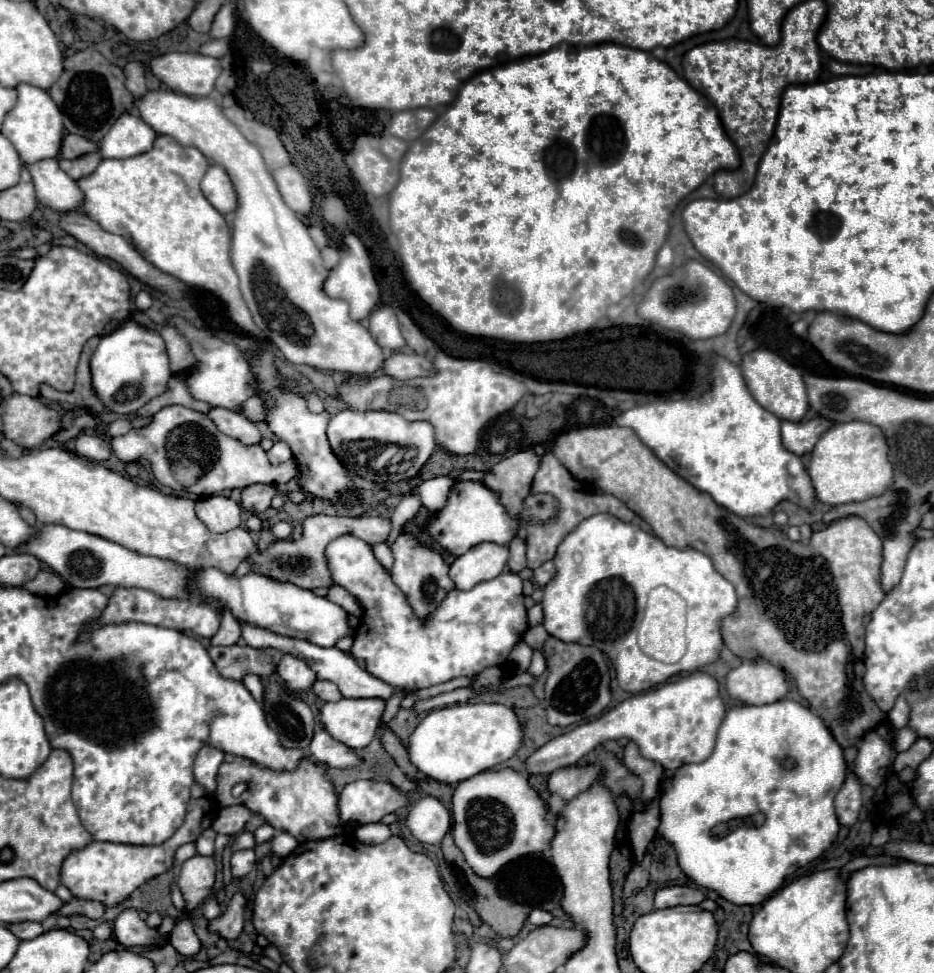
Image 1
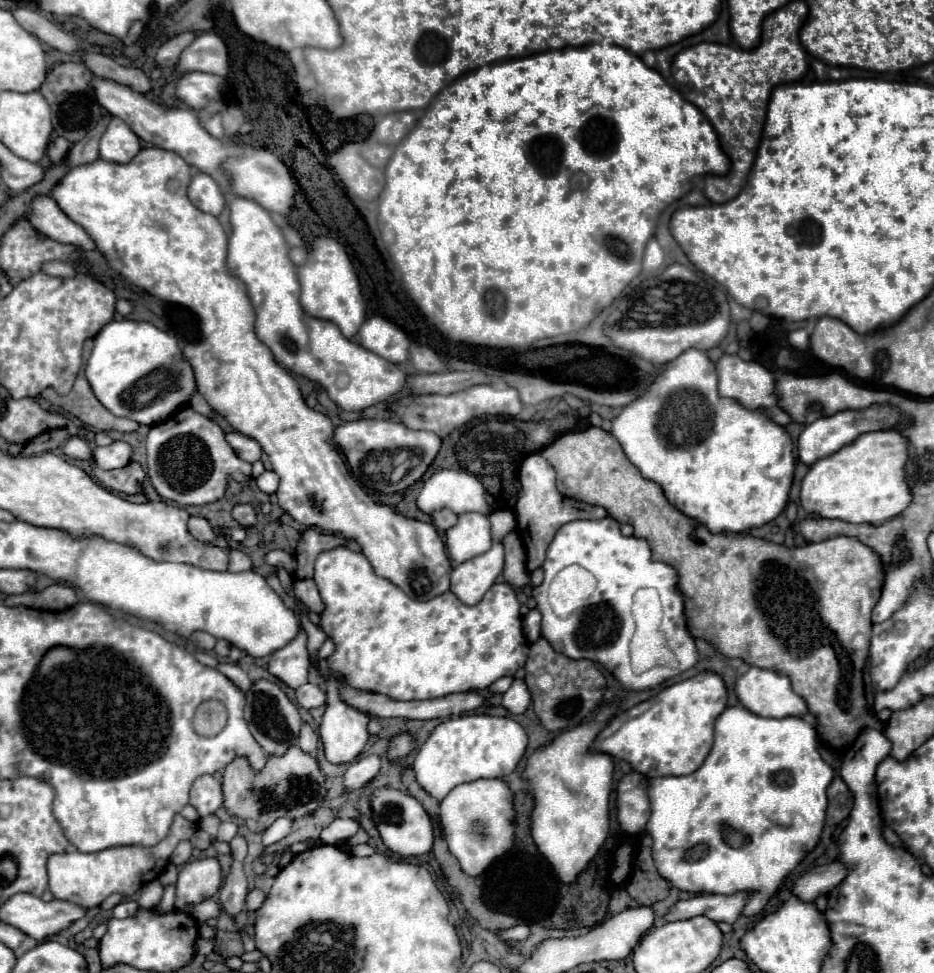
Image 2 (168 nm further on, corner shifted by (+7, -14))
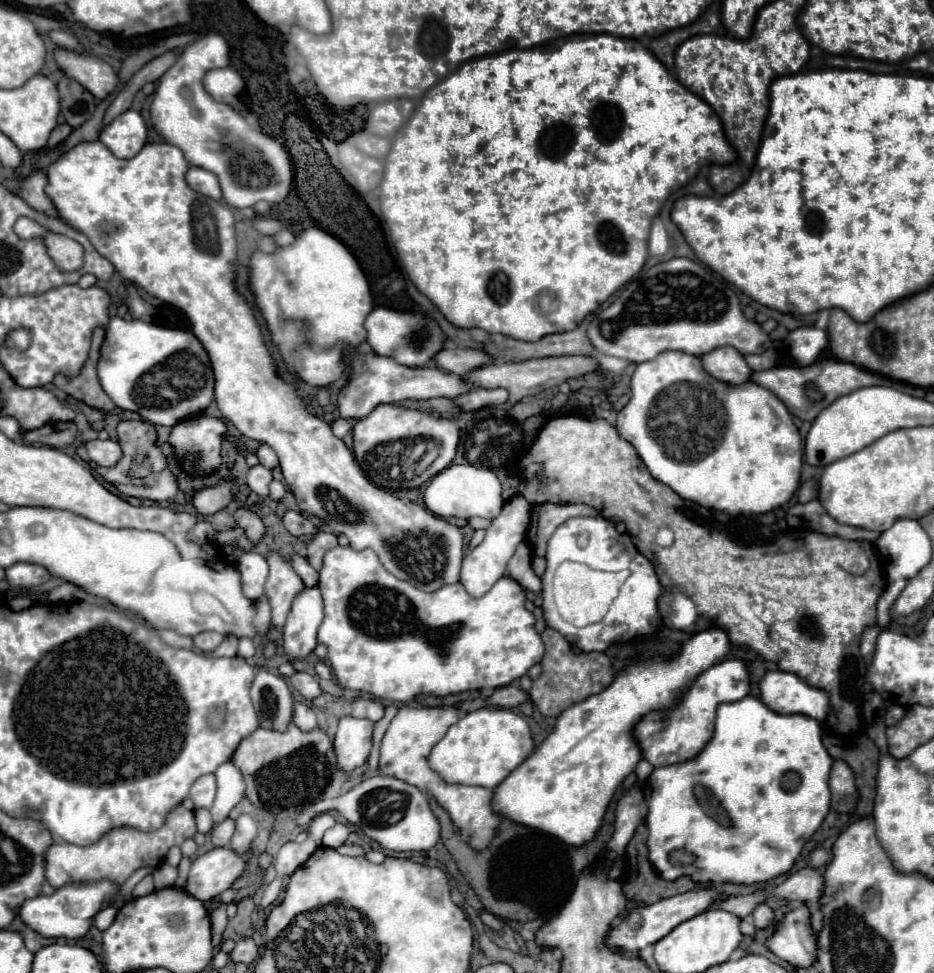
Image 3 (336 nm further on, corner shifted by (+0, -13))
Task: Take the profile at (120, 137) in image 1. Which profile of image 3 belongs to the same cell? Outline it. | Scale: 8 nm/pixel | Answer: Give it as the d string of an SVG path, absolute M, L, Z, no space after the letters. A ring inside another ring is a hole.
M129 109L123 115L119 115L109 127L105 127L99 135L99 141L103 141L113 155L119 159L131 159L135 157L147 139L147 127L143 123L143 117Z

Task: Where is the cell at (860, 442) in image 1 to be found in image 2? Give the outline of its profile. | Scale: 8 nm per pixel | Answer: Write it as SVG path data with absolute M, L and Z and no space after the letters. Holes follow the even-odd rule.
M880 430L880 432L866 432L862 436L858 436L852 444L844 446L842 450L838 450L836 454L818 460L816 464L810 466L808 474L802 480L802 492L800 492L800 500L806 512L814 512L820 518L838 518L844 522L852 522L852 524L884 524L886 520L898 516L900 512L904 512L910 502L912 502L912 492L910 492L910 484L906 484L906 452L908 452L910 440L906 440L906 436L902 436L898 430Z

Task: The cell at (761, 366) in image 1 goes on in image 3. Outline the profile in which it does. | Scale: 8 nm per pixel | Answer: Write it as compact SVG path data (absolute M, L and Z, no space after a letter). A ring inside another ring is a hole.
M719 347L715 351L705 353L701 359L705 371L709 371L715 379L721 379L723 383L743 385L751 381L751 367L745 363L743 355L733 347Z

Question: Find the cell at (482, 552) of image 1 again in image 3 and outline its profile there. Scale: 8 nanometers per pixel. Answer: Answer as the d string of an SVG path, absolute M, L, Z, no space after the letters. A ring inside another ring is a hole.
M523 495L513 497L509 503L503 505L501 513L491 521L485 541L465 555L461 567L461 585L471 597L485 595L503 577L507 561L513 557L515 547L525 539L525 527L529 527L529 511L531 503Z

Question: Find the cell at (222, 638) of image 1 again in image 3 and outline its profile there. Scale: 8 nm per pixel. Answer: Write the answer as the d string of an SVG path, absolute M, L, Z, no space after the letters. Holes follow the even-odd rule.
M229 635L221 643L221 647L217 647L217 651L213 651L211 655L215 655L215 657L235 657L237 655L237 643L239 643L239 639Z

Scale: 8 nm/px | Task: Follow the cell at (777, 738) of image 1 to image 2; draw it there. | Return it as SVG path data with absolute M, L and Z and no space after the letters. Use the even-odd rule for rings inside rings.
M730 706L726 708L714 726L714 746L710 750L710 754L706 756L706 760L702 762L702 766L688 774L688 776L662 776L662 778L652 778L648 782L648 798L650 798L650 806L652 806L652 814L650 820L646 824L646 830L650 832L654 844L652 844L652 858L654 864L660 872L662 878L666 878L672 886L686 890L686 892L708 892L708 894L734 894L740 890L748 890L749 899L744 907L744 916L756 916L761 914L768 900L776 894L776 890L780 888L782 880L792 872L792 868L798 864L800 858L804 858L818 842L822 826L824 826L824 816L826 816L826 788L834 778L834 770L830 768L830 764L826 764L816 748L816 730L814 726L810 726L808 722L804 722L798 716L788 716L788 718L764 718L764 716L756 716L750 710L746 710L744 706Z

